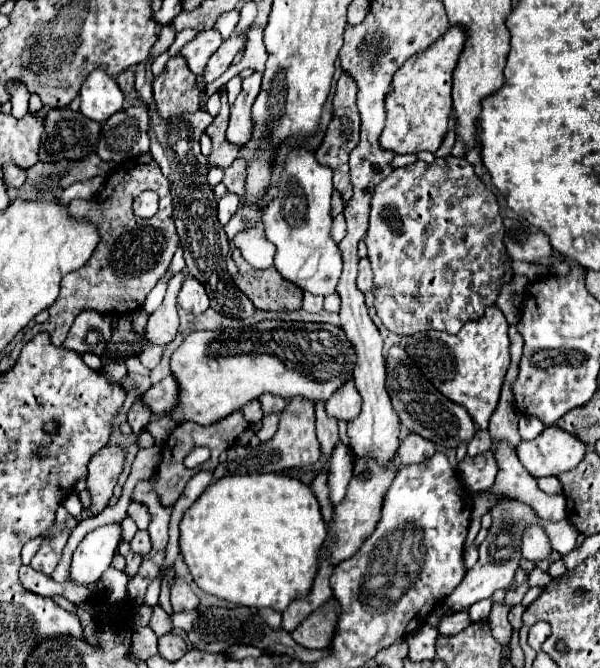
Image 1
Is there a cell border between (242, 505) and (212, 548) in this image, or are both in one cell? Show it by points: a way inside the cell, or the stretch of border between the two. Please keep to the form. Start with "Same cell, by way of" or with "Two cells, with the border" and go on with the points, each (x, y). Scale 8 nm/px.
Same cell, by way of (232, 531)

